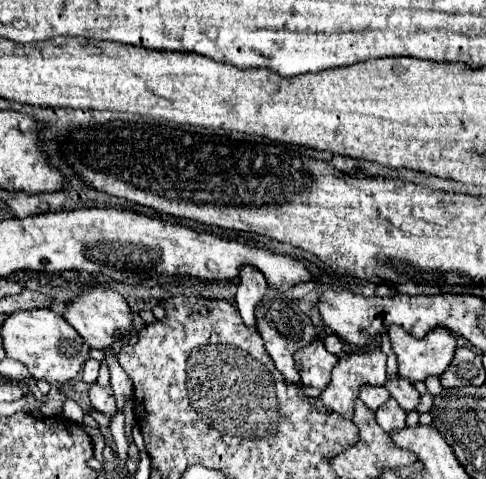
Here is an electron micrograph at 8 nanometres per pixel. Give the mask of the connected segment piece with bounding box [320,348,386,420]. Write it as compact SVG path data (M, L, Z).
M374 348L372 352L366 352L366 354L340 356L340 360L332 372L332 382L328 384L326 390L322 390L320 400L330 412L348 414L348 420L352 420L354 404L358 400L360 388L362 386L384 386L384 382L386 382L386 354L380 348Z

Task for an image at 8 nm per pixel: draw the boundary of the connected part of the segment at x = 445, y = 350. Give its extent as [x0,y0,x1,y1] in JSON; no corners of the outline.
[388,328,456,384]

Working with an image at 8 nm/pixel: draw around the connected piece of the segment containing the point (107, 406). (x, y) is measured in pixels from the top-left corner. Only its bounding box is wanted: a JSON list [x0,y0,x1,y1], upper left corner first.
[88,384,118,420]

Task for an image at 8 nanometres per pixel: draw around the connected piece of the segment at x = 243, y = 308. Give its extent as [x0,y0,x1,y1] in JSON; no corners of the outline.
[236,266,268,328]

